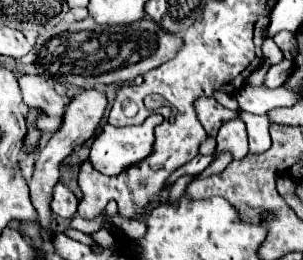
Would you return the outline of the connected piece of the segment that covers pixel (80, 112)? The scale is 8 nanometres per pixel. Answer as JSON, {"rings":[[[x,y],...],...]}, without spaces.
{"rings":[[[82,89],[76,97],[72,97],[70,105],[66,107],[60,129],[48,139],[48,143],[38,153],[38,159],[36,159],[36,165],[34,165],[34,175],[32,175],[30,183],[28,183],[28,187],[30,187],[32,205],[36,207],[38,215],[40,215],[40,225],[44,229],[52,229],[50,227],[50,215],[52,215],[52,211],[50,211],[50,197],[52,197],[52,187],[58,183],[58,177],[60,177],[58,175],[60,163],[68,155],[76,153],[84,145],[84,141],[88,141],[92,137],[96,125],[100,123],[102,115],[104,115],[106,103],[108,101],[106,101],[106,93],[104,91],[100,91],[100,89]]]}

